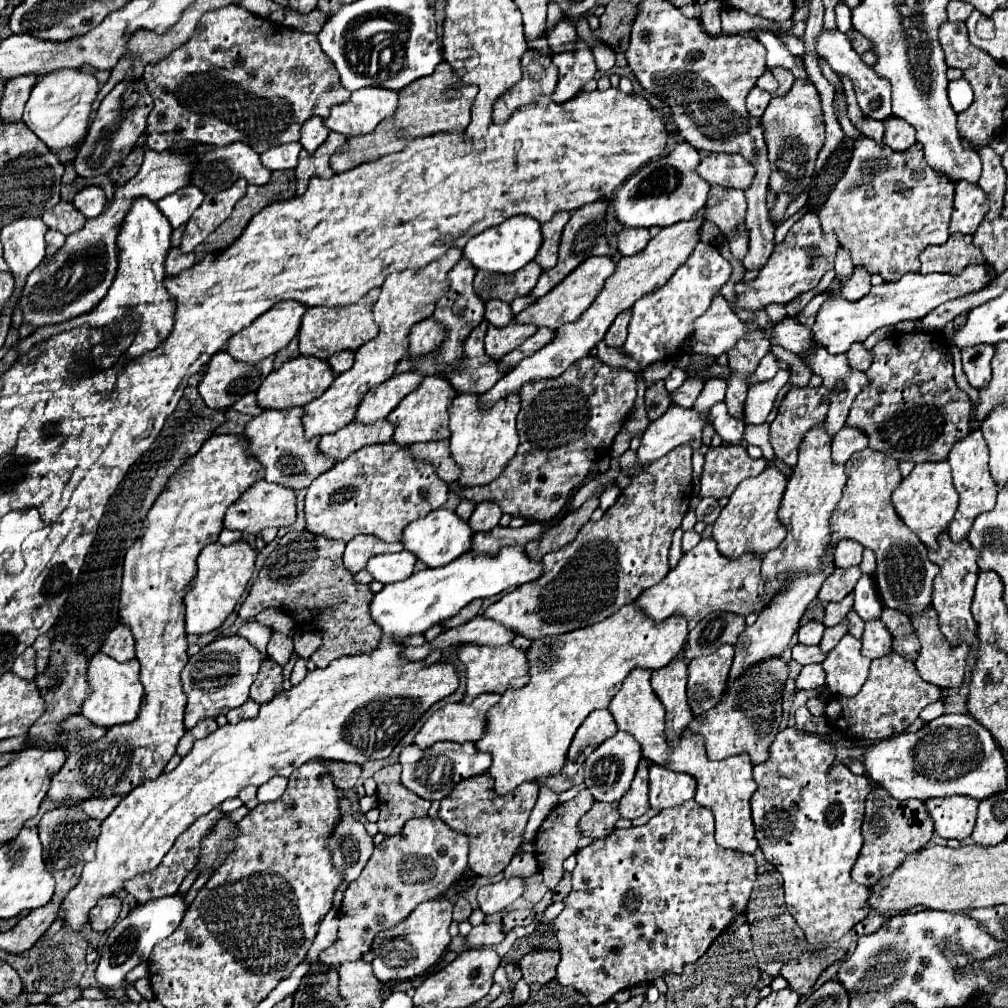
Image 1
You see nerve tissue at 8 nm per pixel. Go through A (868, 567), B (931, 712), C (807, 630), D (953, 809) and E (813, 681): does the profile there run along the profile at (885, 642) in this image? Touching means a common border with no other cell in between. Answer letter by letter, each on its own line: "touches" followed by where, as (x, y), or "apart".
A: apart
B: apart
C: apart
D: apart
E: apart

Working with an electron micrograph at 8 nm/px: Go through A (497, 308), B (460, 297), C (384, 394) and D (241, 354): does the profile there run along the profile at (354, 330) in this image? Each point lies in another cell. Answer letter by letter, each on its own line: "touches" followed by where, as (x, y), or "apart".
A: apart
B: apart
C: apart
D: touches (301, 321)

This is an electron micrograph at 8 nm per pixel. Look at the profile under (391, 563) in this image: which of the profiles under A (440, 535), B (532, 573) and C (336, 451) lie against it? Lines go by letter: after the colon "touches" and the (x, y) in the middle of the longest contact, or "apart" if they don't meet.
A: touches (412, 551)
B: touches (399, 580)
C: apart

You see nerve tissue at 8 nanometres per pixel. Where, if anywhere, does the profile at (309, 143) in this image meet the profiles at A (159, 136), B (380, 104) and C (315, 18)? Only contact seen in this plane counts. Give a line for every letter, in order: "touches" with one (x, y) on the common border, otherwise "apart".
A: touches (306, 121)
B: touches (326, 125)
C: apart

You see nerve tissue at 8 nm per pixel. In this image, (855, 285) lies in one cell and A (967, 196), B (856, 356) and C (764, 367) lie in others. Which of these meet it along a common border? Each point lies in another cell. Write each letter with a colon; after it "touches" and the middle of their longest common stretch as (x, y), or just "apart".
A: apart
B: apart
C: apart

